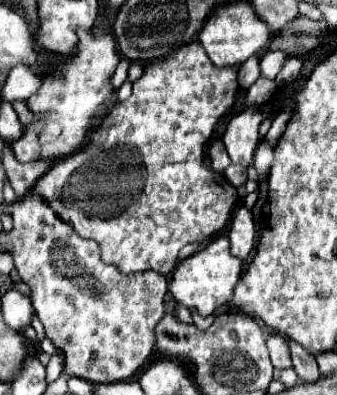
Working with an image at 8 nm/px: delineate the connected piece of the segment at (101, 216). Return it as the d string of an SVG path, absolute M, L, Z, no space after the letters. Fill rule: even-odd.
M191 41L185 47L181 47L173 57L165 57L161 61L153 61L145 67L145 73L141 79L137 79L133 83L133 93L129 99L125 101L117 101L111 107L111 113L107 113L107 117L103 119L103 123L87 137L87 143L83 149L77 151L77 155L71 155L59 163L53 163L51 169L41 175L41 179L31 187L29 195L31 197L41 197L43 201L49 203L49 207L55 211L55 215L59 215L59 219L63 219L65 223L69 223L79 237L83 239L93 239L101 245L101 255L103 261L115 263L123 273L139 273L139 271L155 271L161 275L169 275L179 261L179 251L183 249L183 245L187 243L195 243L195 241L205 241L209 237L213 237L215 233L219 233L225 228L230 221L231 211L238 201L238 195L235 187L229 185L229 181L225 179L221 173L215 173L204 164L203 155L205 143L209 141L209 137L213 135L213 127L217 125L217 121L233 107L235 103L235 95L239 89L237 83L237 67L215 67L211 63L211 59L207 59L207 53L203 51L199 41Z

